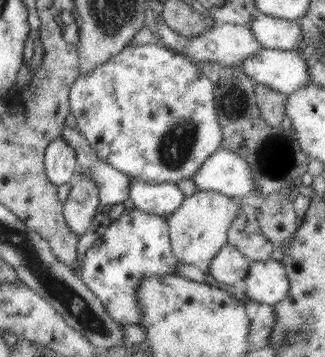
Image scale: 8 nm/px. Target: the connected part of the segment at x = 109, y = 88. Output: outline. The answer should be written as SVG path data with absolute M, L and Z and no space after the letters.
M146 38L129 44L121 53L114 55L106 63L98 65L94 70L90 70L86 74L80 74L70 89L68 101L70 103L70 112L74 115L75 121L78 123L77 131L89 141L89 144L96 151L96 155L102 161L106 161L114 169L130 177L134 177L134 179L140 178L152 184L162 182L176 184L182 182L184 179L190 179L189 177L196 173L196 170L206 161L206 158L210 157L220 147L222 129L220 129L218 115L216 115L216 101L214 101L216 97L215 89L212 80L204 76L199 66L192 60L181 54L176 54L176 52L168 48L162 47L158 42Z

